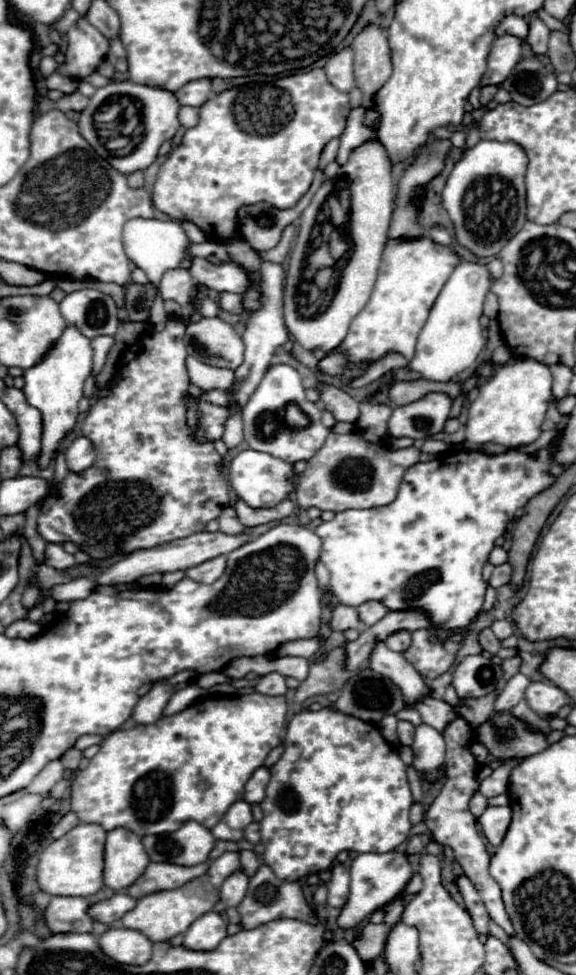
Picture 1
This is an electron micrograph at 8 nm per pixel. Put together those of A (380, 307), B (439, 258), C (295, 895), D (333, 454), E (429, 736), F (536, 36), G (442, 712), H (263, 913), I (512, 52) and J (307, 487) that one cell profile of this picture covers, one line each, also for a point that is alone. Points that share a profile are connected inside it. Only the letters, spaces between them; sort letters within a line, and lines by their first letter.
A B
C H
D J
E
F
G
I

